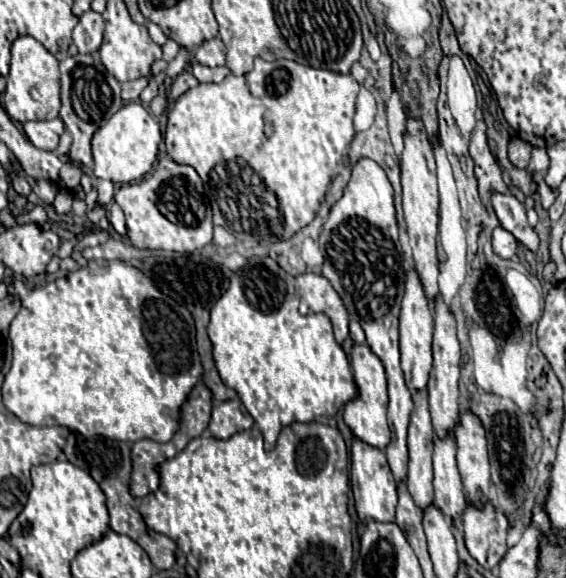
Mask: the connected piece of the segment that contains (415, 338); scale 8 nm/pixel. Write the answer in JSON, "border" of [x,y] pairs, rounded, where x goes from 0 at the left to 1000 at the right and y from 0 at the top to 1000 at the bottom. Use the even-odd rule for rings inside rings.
{"border":[[[728,469],[717,483],[717,510],[710,517],[707,542],[707,614],[710,614],[710,642],[717,656],[717,670],[724,680],[753,676],[756,649],[763,638],[763,569],[767,569],[767,542],[742,500],[742,486]]]}

